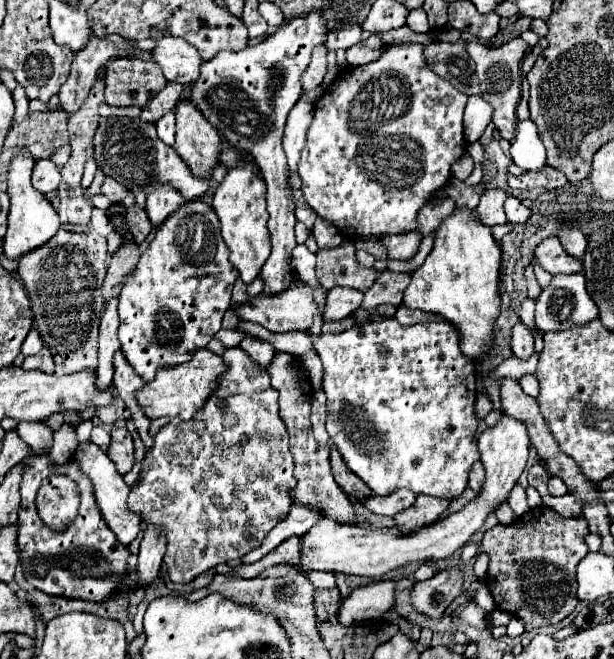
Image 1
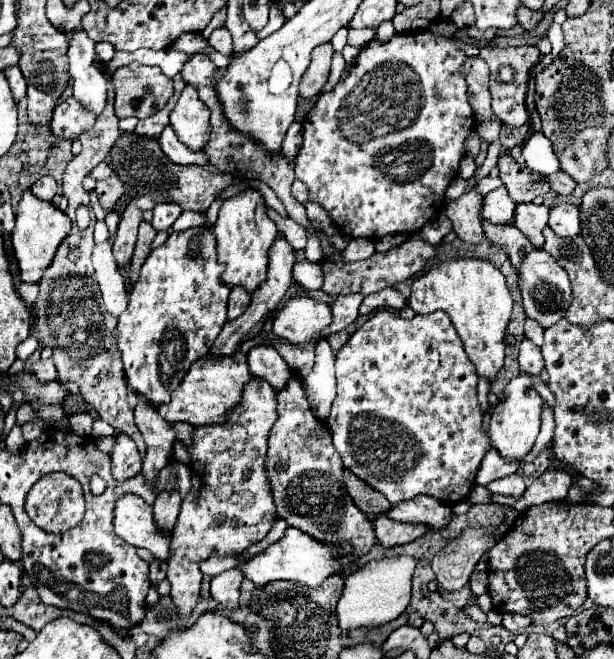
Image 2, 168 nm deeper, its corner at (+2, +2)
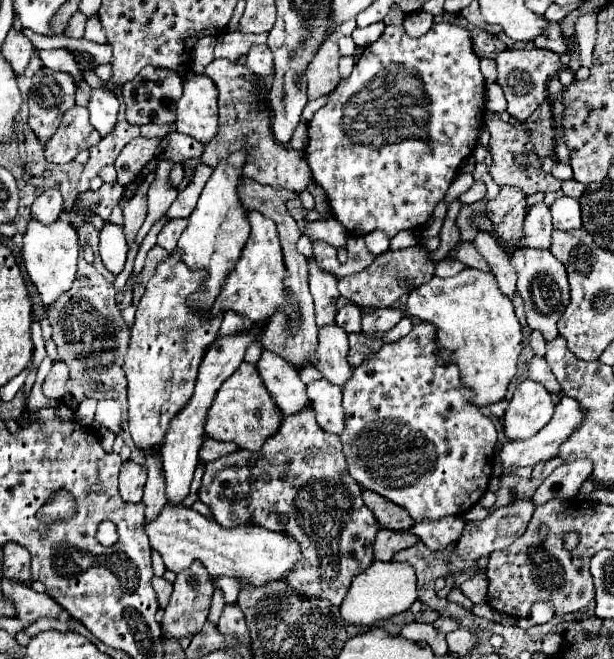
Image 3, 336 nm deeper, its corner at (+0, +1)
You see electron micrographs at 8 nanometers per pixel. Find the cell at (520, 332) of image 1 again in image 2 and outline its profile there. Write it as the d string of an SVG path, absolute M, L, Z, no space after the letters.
M523 338L523 340L521 340L517 360L519 360L521 372L525 372L525 374L539 374L539 372L543 370L541 350L539 350L529 338Z

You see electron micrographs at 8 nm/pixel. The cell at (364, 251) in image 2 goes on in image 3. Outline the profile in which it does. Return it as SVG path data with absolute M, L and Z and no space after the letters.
M373 231L373 233L365 235L365 243L367 243L367 249L375 255L389 251L389 237L383 231Z

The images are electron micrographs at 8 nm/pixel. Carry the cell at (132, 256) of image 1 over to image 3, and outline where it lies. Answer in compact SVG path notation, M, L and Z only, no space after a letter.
M147 175L145 181L141 183L141 187L137 189L137 193L123 207L123 215L125 215L123 231L125 231L125 237L127 237L127 245L133 245L135 235L137 235L139 227L145 221L145 215L147 215L147 189L149 189L151 181L153 181L153 175Z

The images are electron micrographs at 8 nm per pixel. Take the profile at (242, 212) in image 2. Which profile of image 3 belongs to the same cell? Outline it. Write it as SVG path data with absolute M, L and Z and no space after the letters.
M257 211L249 213L249 223L251 223L249 241L247 241L235 269L227 277L225 287L221 289L219 297L215 299L211 311L215 311L213 315L233 311L237 315L253 319L253 323L267 323L279 309L289 319L291 333L297 333L297 329L301 327L301 311L299 311L295 301L285 301L287 299L285 297L287 271L283 265L285 261L283 261L283 251L279 245L277 225Z

